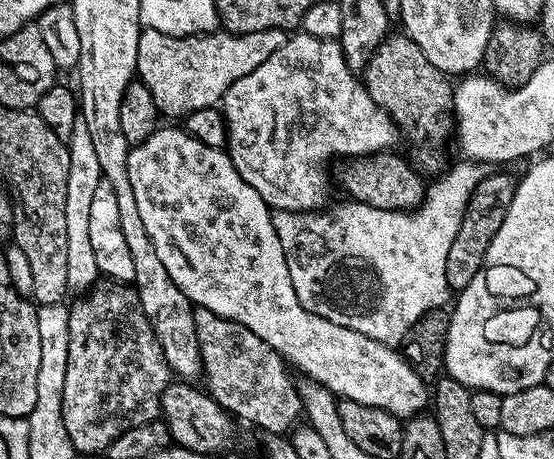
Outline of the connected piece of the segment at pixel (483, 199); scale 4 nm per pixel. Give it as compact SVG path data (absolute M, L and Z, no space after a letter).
M488 173L477 184L463 213L461 228L457 228L457 232L449 244L449 256L445 256L445 280L452 291L463 290L469 284L469 280L473 280L473 276L477 276L477 272L485 260L489 240L493 240L497 228L501 228L501 220L505 220L505 212L515 195L515 184L514 177L491 173Z

